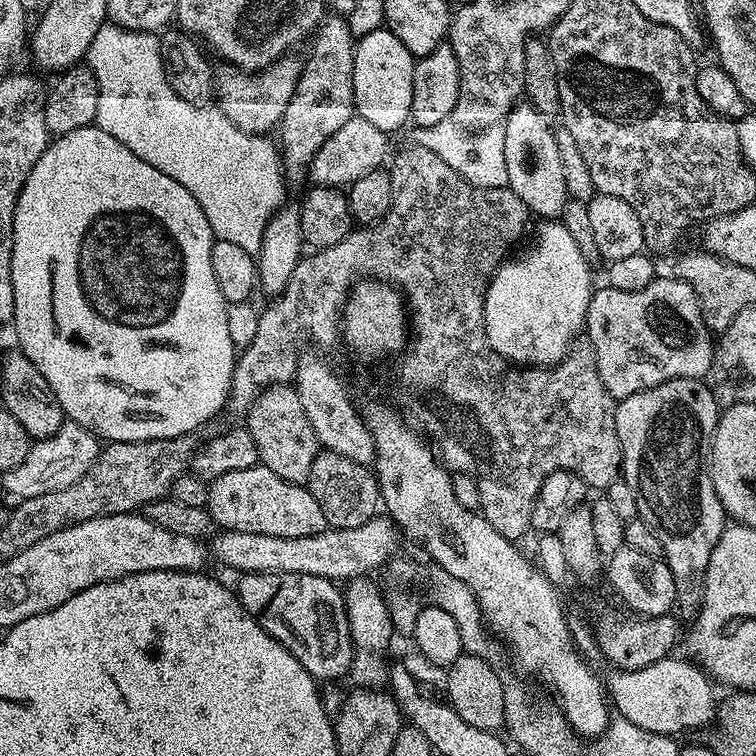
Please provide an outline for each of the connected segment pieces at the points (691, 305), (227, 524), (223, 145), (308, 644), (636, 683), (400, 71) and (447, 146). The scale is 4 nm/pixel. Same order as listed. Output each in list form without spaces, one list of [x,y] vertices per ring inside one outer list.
[[[668,274],[663,276],[652,280],[650,286],[642,290],[597,287],[590,298],[586,325],[587,343],[602,384],[617,402],[630,398],[630,394],[650,390],[671,380],[699,380],[707,377],[712,364],[714,368],[714,333],[702,318],[702,310],[694,290],[684,280],[675,279]]]
[[[255,464],[246,470],[230,470],[230,474],[222,474],[218,479],[211,481],[208,486],[208,502],[206,505],[213,521],[224,530],[242,530],[250,534],[270,534],[274,538],[302,538],[310,534],[324,531],[324,515],[322,506],[314,502],[314,494],[308,491],[303,484],[291,484],[265,464]]]
[[[106,22],[98,34],[94,34],[94,42],[88,47],[86,64],[97,80],[95,127],[118,138],[122,146],[134,150],[142,162],[150,162],[154,170],[162,170],[162,174],[174,178],[174,182],[182,182],[182,186],[194,194],[198,206],[202,206],[202,214],[206,214],[206,222],[210,222],[215,239],[234,242],[234,246],[242,246],[242,250],[259,253],[268,221],[285,203],[286,177],[281,149],[273,141],[272,145],[267,135],[252,135],[239,129],[216,106],[191,104],[186,102],[186,98],[178,98],[178,94],[170,90],[170,82],[166,82],[160,42],[151,32],[135,32]]]
[[[245,572],[239,577],[240,580],[234,584],[234,591],[240,598],[240,605],[250,613],[255,620],[260,621],[260,625],[266,630],[266,634],[270,634],[281,644],[286,646],[286,650],[290,650],[294,654],[294,658],[298,658],[298,662],[302,662],[302,666],[309,672],[317,682],[324,680],[336,680],[339,676],[347,677],[351,670],[353,642],[351,640],[351,630],[348,625],[347,610],[344,603],[345,593],[338,587],[337,581],[327,580],[318,574],[270,574],[269,572]]]
[[[678,656],[664,657],[636,671],[611,669],[604,682],[615,711],[644,730],[671,736],[700,728],[708,722],[710,724],[718,707],[713,683],[698,664],[683,659]]]
[[[388,27],[379,28],[374,30],[370,34],[359,37],[356,40],[356,53],[354,54],[354,102],[356,103],[356,116],[366,118],[366,122],[373,123],[374,126],[378,126],[383,132],[389,134],[395,134],[400,127],[405,123],[409,123],[412,115],[412,99],[414,98],[414,70],[416,69],[417,57],[410,54],[410,50],[406,50],[406,46],[402,46],[402,42],[398,42],[398,38],[394,38],[394,34],[388,29]]]
[[[449,118],[438,122],[438,126],[416,128],[415,143],[423,148],[434,150],[450,170],[454,170],[466,182],[479,188],[507,188],[508,175],[506,174],[506,134],[503,123],[489,128],[481,128],[469,134],[465,128]]]

